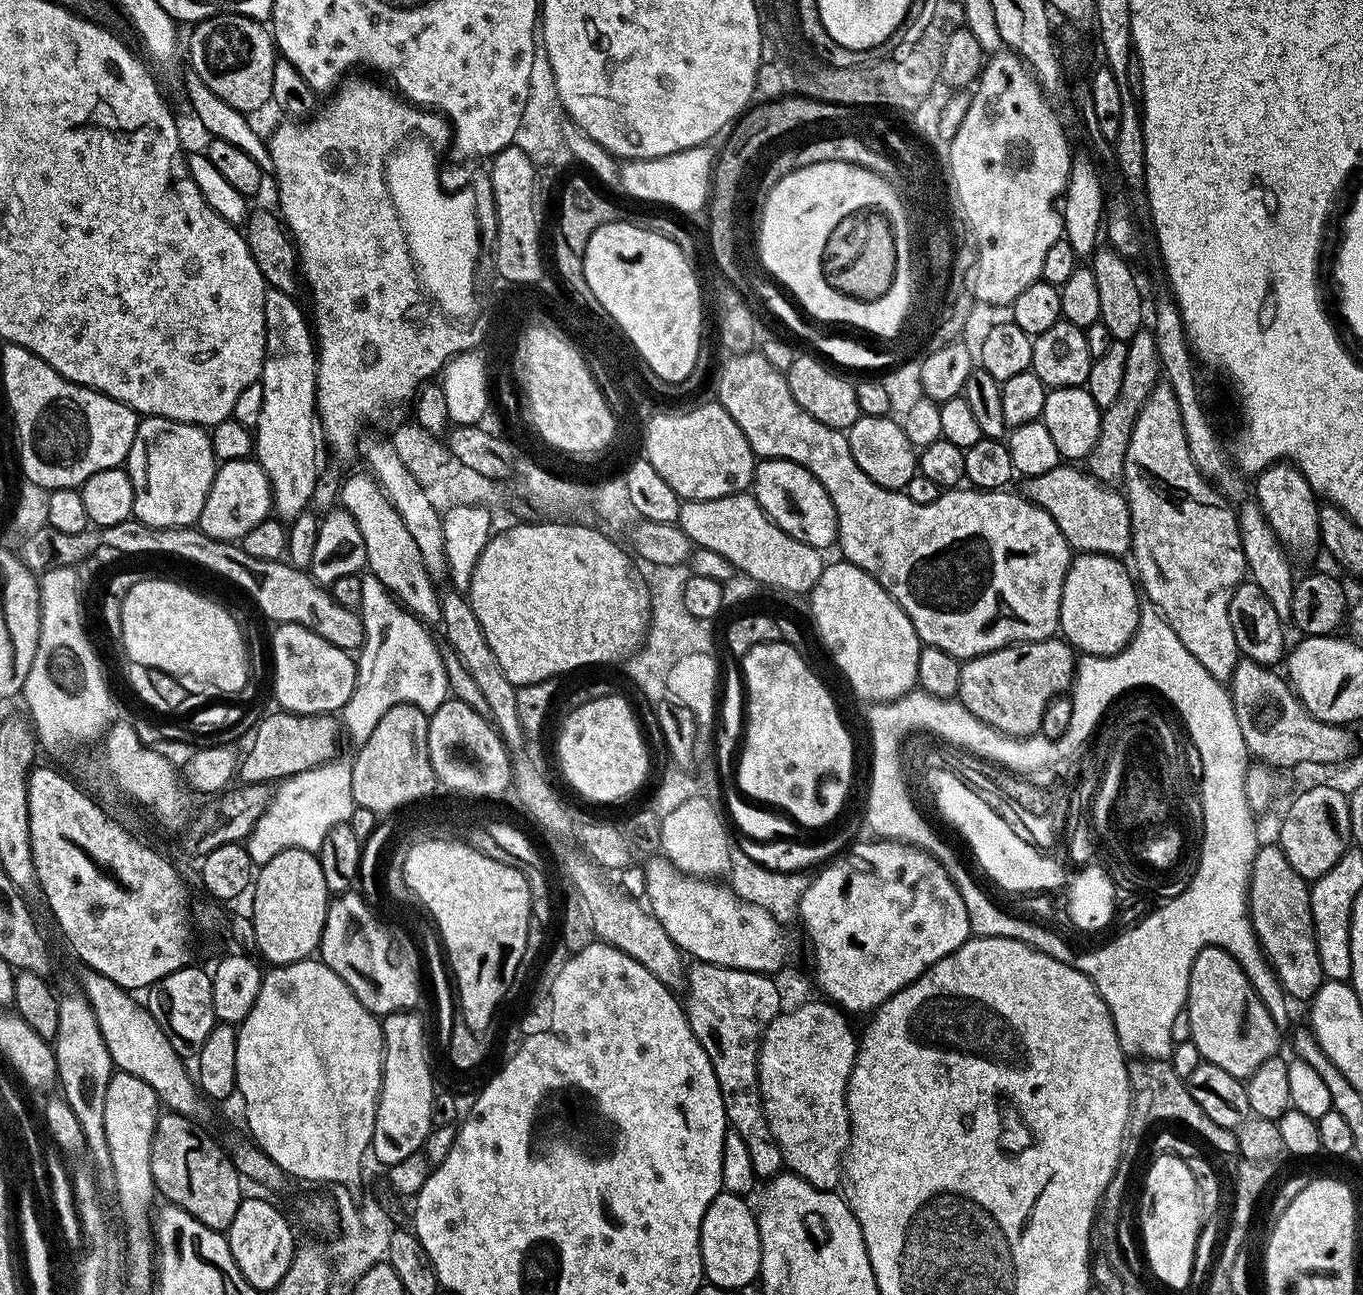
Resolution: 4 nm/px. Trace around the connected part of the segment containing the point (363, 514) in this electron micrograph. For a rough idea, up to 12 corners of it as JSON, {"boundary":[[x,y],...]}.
{"boundary":[[375,476],[338,500],[358,522],[367,571],[417,620],[439,621],[418,542]]}

